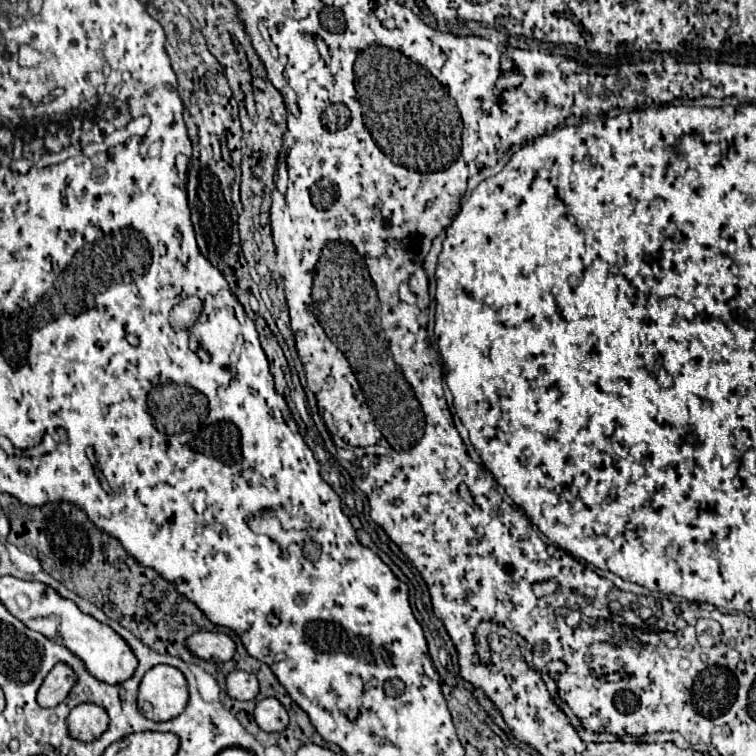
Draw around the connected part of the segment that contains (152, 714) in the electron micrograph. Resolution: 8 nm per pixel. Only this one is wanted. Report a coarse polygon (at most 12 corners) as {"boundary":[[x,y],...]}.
{"boundary":[[160,664],[138,688],[144,718],[166,722],[188,702],[186,678]]}

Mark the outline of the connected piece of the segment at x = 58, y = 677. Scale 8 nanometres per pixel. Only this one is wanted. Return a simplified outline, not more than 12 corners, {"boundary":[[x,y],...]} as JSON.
{"boundary":[[56,664],[38,690],[42,708],[58,706],[76,676]]}

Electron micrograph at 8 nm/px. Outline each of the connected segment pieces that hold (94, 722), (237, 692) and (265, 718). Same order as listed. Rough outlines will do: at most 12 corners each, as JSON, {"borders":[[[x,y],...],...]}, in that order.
{"borders":[[[96,704],[68,714],[68,734],[82,742],[100,738],[108,714]],[[232,670],[226,694],[234,700],[252,700],[258,694],[254,674]],[[276,698],[254,708],[254,720],[264,732],[282,732],[288,712]]]}

